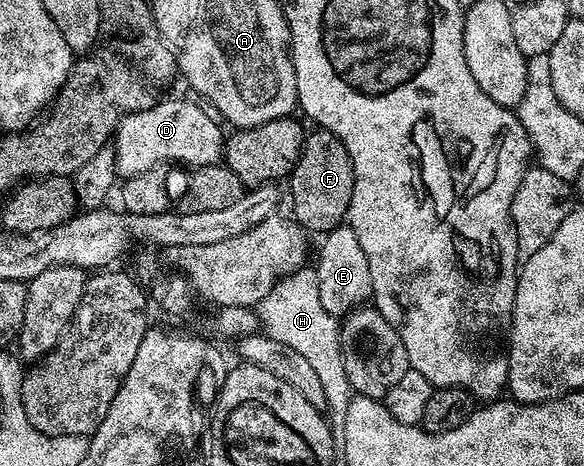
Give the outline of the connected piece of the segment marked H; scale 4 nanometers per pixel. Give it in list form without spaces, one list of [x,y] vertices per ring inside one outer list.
[[[306,266],[280,278],[259,302],[257,313],[266,336],[288,344],[312,365],[321,379],[330,423],[342,425],[353,391],[344,368],[339,322],[334,315],[325,312],[314,267]]]

